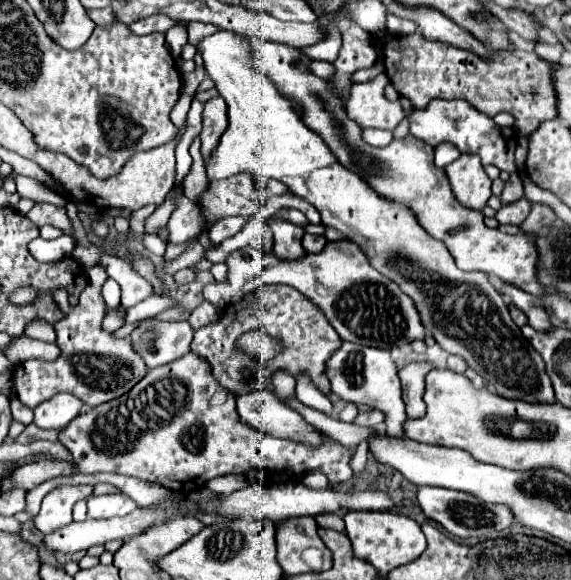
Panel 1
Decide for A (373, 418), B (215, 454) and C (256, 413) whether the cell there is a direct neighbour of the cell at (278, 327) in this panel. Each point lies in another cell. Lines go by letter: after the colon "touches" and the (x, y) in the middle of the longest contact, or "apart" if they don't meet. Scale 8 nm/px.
A: apart
B: touches (212, 374)
C: touches (253, 392)

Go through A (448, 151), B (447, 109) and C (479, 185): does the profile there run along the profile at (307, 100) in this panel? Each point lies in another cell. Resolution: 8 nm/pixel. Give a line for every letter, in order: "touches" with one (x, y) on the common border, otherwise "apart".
A: touches (434, 160)
B: touches (421, 140)
C: touches (455, 195)

